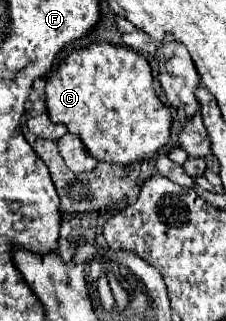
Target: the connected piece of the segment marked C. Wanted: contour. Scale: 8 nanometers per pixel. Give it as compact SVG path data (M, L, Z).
M93 43L71 53L59 65L57 73L47 81L47 111L53 123L65 123L69 133L79 135L87 151L99 161L111 165L129 165L151 159L171 139L171 109L157 97L153 89L153 73L147 59L131 49L115 47L111 43Z

